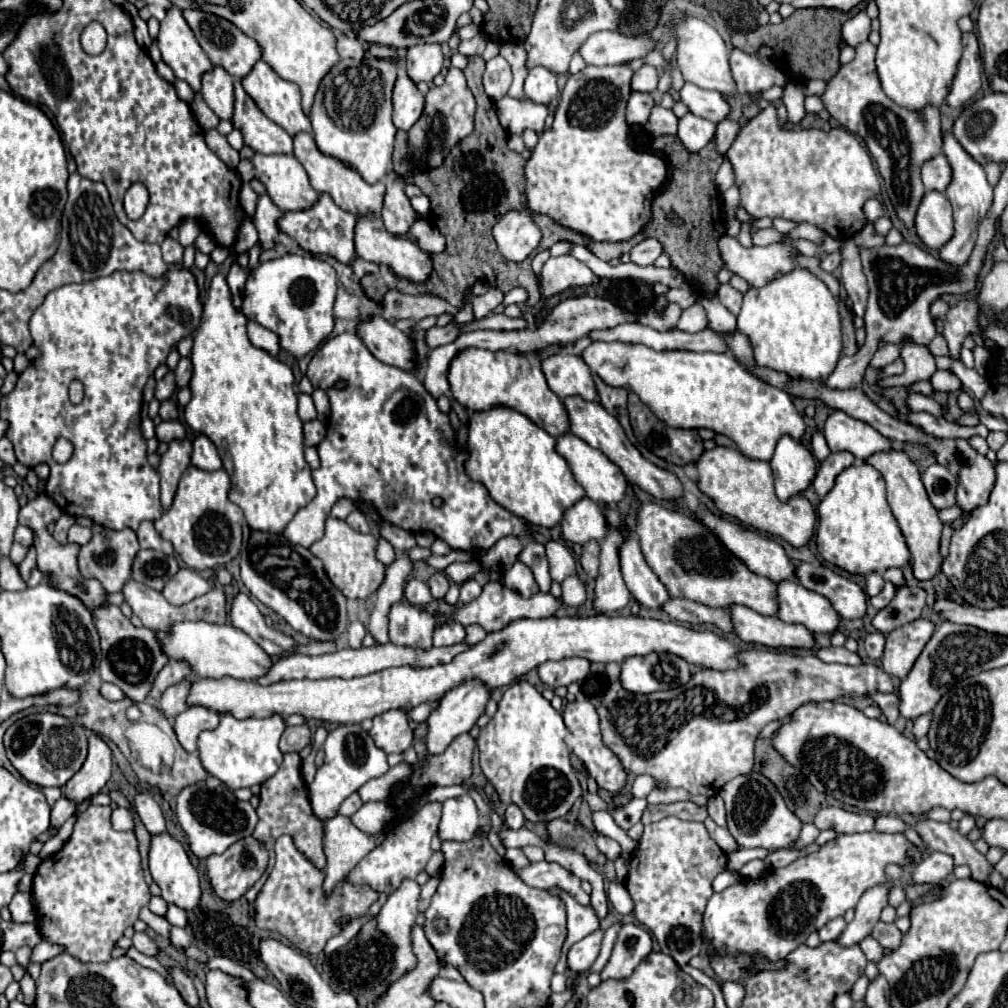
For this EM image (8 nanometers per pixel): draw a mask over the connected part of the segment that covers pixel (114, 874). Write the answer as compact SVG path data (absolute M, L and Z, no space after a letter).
M89 806L85 812L81 812L71 838L57 854L41 862L33 878L33 900L37 906L43 940L67 946L67 952L81 962L111 960L113 944L123 936L123 930L137 920L139 910L147 906L151 898L149 886L143 878L135 834L113 830L109 816L111 806Z

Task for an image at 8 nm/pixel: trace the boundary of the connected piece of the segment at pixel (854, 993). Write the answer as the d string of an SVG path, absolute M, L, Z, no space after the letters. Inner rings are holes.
M861 976L855 984L853 984L853 988L851 988L851 998L853 1000L863 1000L865 998L865 990L867 990L867 984L869 984L869 978L867 976Z

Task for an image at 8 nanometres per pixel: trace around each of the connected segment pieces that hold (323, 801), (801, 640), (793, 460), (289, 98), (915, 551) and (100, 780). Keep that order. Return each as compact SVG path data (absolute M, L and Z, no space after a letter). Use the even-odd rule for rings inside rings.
M343 724L337 730L329 732L325 740L325 762L317 770L315 780L309 784L309 800L315 816L331 818L337 814L339 804L359 790L371 778L379 778L389 770L385 752L375 746L369 732L365 732L359 724Z
M731 606L731 618L735 626L735 634L747 644L761 644L767 648L813 648L815 636L801 624L785 624L775 616L763 616L747 606Z
M783 436L771 458L775 476L775 490L781 502L789 502L793 496L805 492L817 474L817 462L813 454L789 436Z
M257 62L253 66L253 72L249 72L249 76L245 76L241 80L245 92L255 100L255 104L265 112L265 116L269 116L275 124L279 124L283 130L287 130L291 136L299 134L299 132L313 132L311 128L311 120L309 116L303 112L301 108L301 94L299 94L299 88L297 84L293 82L287 82L283 78L279 78L273 68L267 64L267 62Z
M885 450L885 452L875 452L867 460L873 468L877 468L887 484L887 502L893 510L893 516L899 522L899 528L907 540L909 552L911 552L911 564L913 564L913 574L917 580L929 580L941 566L941 554L939 554L939 538L941 538L941 520L937 516L937 510L929 502L929 496L925 492L925 486L921 484L919 470L915 462L905 454L905 450Z
M89 732L87 760L83 768L63 786L63 794L75 802L91 798L107 784L107 780L111 778L111 768L113 768L111 748L99 734Z

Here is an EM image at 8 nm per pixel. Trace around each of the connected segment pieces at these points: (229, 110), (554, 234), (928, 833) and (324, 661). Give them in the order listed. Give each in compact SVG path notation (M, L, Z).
M213 68L203 76L203 98L209 104L209 108L221 118L231 120L233 116L233 78L223 68Z
M539 214L539 216L531 216L533 218L533 222L537 224L537 228L541 230L541 234L543 234L543 238L541 238L541 244L539 244L539 248L543 250L543 248L549 248L553 242L557 242L557 240L573 240L575 244L589 244L589 238L587 236L583 236L583 234L577 234L577 232L573 232L573 230L569 230L569 228L565 228L565 226L561 226L561 224L557 224L557 222L553 222L549 216L545 216L545 214Z
M929 818L919 820L913 828L921 834L921 838L927 842L927 846L931 850L951 854L955 858L957 866L967 864L971 868L973 880L989 884L989 874L991 874L993 868L989 866L985 856L977 852L973 842L969 842L963 834L959 834L957 830L953 830L945 822L935 822L935 820L929 820Z
M393 642L387 644L375 644L371 648L361 648L361 650L353 650L353 648L345 648L345 650L337 650L333 654L321 654L321 656L301 656L301 654L293 654L285 660L273 662L271 668L267 670L267 674L259 676L255 682L261 686L269 686L281 680L291 680L291 678L309 678L309 680L317 680L317 678L331 678L331 676L339 676L339 678L355 678L355 676L367 676L385 668L393 668L393 666L433 666L433 664L445 664L449 660L453 660L453 656L457 656L457 652L463 652L465 648L469 648L467 644L453 644L453 646L445 646L445 648L411 648L411 646L395 646Z

